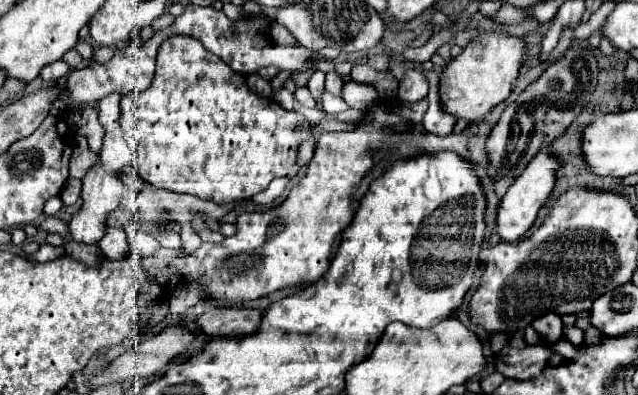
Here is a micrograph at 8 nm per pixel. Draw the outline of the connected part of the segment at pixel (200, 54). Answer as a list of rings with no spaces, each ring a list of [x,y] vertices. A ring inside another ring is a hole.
[[[172,37],[172,39],[166,39],[158,51],[158,61],[156,61],[156,77],[152,81],[152,85],[146,89],[146,91],[140,91],[140,93],[128,93],[122,97],[120,101],[120,109],[122,109],[122,115],[120,115],[120,123],[122,123],[122,129],[128,137],[132,137],[132,141],[136,141],[136,161],[138,161],[138,167],[140,167],[140,175],[154,187],[160,187],[160,189],[168,189],[168,191],[174,191],[174,193],[190,193],[190,195],[196,195],[200,199],[206,199],[206,201],[214,201],[214,203],[230,203],[230,201],[240,201],[240,199],[250,199],[252,195],[264,191],[272,179],[276,177],[296,177],[298,175],[298,147],[310,139],[310,129],[308,127],[300,127],[298,131],[294,131],[294,123],[300,121],[300,115],[296,111],[286,111],[282,109],[276,101],[272,99],[262,99],[258,97],[254,91],[248,89],[246,85],[246,77],[232,71],[228,65],[224,65],[222,59],[218,59],[214,53],[206,51],[196,39],[192,37]]]

